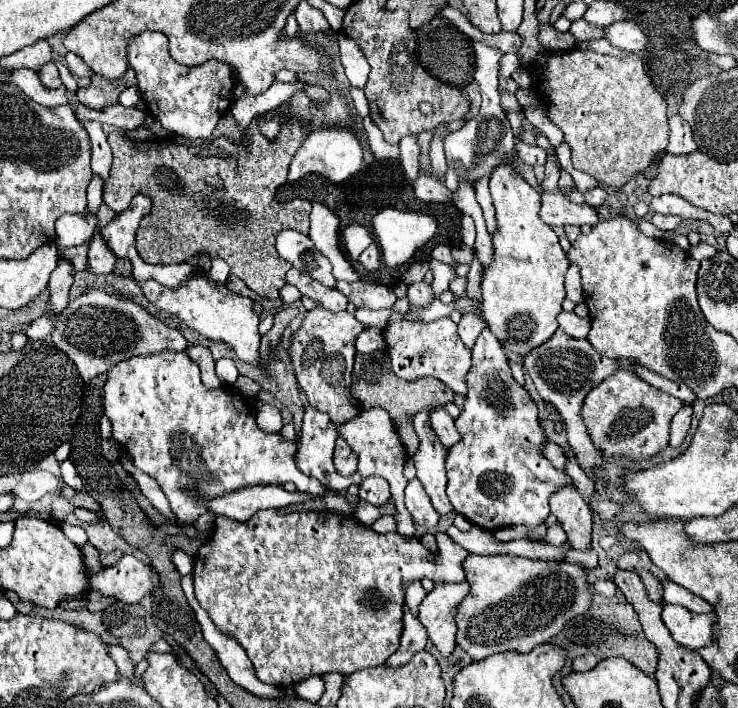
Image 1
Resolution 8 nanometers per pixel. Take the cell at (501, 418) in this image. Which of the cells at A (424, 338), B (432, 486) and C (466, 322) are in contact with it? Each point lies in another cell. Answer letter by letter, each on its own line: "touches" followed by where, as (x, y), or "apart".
A: touches (468, 372)
B: touches (446, 481)
C: touches (478, 337)

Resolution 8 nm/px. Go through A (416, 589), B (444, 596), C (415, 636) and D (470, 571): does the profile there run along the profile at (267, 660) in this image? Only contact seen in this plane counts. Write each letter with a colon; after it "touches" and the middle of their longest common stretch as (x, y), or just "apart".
A: touches (407, 587)
B: touches (449, 582)
C: touches (400, 634)
D: touches (462, 567)

